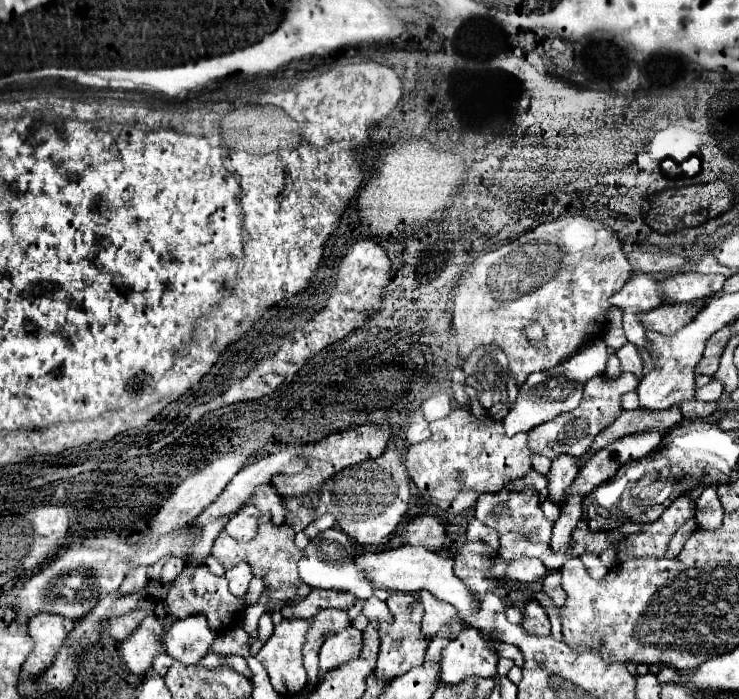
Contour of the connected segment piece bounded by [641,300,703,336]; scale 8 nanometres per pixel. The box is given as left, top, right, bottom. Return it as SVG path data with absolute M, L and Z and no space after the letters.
M703 300L699 302L685 302L685 304L665 304L657 310L641 314L641 322L647 330L659 332L659 334L675 334L681 326L689 324L699 310L703 308Z

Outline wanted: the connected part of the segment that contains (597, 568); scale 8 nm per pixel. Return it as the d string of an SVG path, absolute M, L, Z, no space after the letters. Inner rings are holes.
M583 552L581 556L581 562L585 564L585 568L587 568L587 572L593 576L593 578L603 578L607 572L609 572L609 568L601 562L601 558L597 556L597 554L593 554L593 552Z

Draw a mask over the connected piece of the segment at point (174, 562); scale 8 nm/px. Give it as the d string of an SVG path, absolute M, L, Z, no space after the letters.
M169 558L165 564L163 564L163 570L161 570L161 580L163 582L173 582L181 570L185 568L185 560L181 558Z

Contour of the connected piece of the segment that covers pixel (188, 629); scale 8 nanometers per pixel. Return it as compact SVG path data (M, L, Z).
M189 616L177 620L163 636L165 652L181 664L197 664L209 650L213 634L205 622L205 616Z

